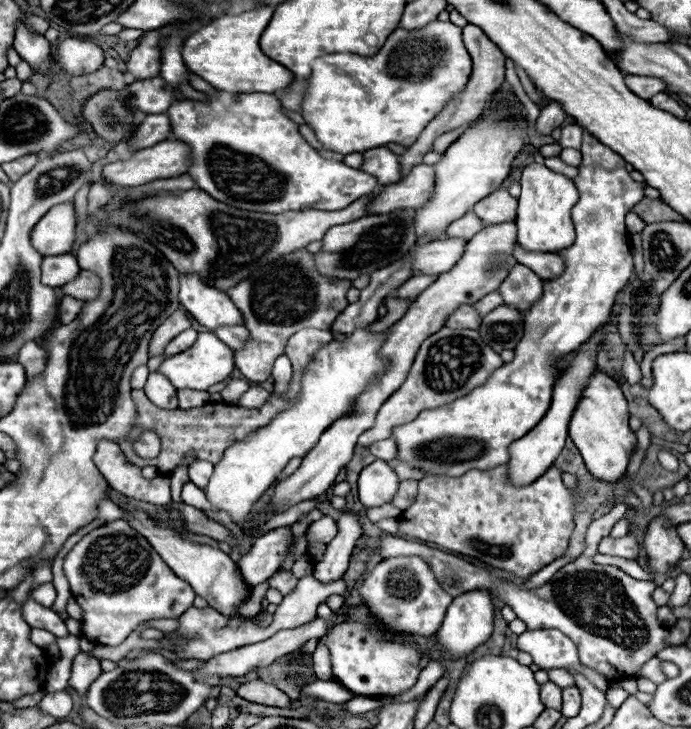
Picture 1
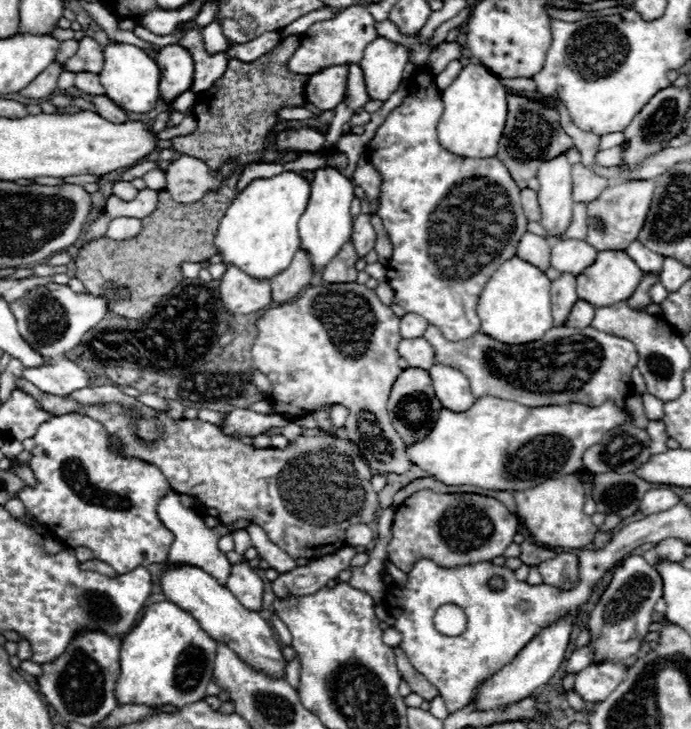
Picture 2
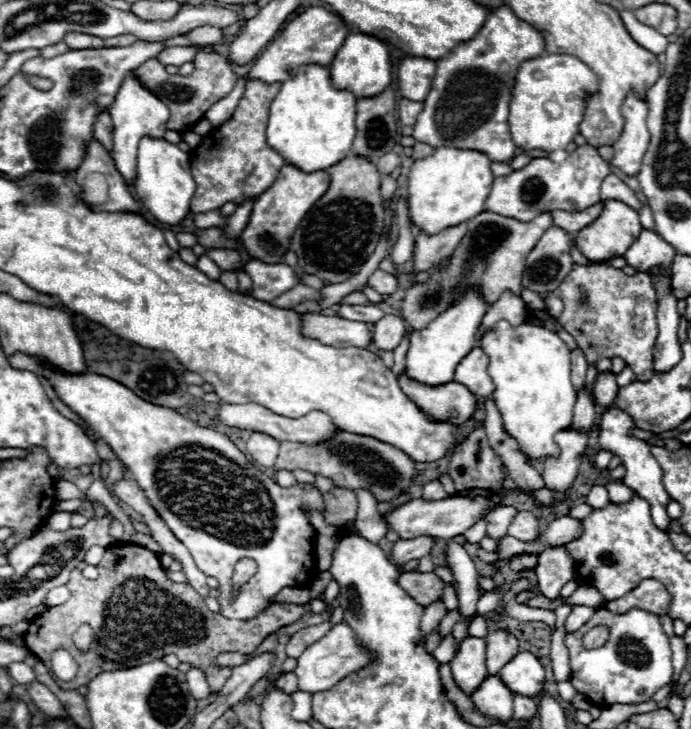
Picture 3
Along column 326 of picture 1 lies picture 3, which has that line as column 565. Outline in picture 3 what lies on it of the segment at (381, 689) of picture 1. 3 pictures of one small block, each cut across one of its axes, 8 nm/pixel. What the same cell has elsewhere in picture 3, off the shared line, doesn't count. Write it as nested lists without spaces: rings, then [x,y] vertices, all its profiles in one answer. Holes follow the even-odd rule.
[[[600,608],[578,632],[566,634],[564,646],[570,656],[570,682],[594,706],[648,702],[652,694],[672,678],[672,650],[660,616],[642,608],[632,608],[624,614]],[[594,626],[606,626],[610,638],[604,646],[588,650],[582,646],[582,638]]]

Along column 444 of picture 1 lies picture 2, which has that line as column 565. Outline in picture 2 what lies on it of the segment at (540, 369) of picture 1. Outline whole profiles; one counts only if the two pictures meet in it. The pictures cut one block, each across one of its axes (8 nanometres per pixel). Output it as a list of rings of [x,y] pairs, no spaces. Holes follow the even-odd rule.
[[[494,396],[478,398],[470,410],[466,412],[450,412],[442,408],[442,416],[434,424],[434,432],[426,436],[426,440],[414,444],[408,448],[410,460],[426,470],[436,480],[448,484],[448,486],[480,486],[486,490],[522,490],[532,488],[548,478],[562,478],[568,474],[576,474],[584,468],[582,458],[584,452],[598,444],[602,436],[622,426],[624,422],[630,422],[630,414],[626,408],[618,408],[612,400],[606,400],[600,406],[584,406],[584,404],[566,404],[566,406],[538,406],[528,408],[512,400],[502,400]]]

